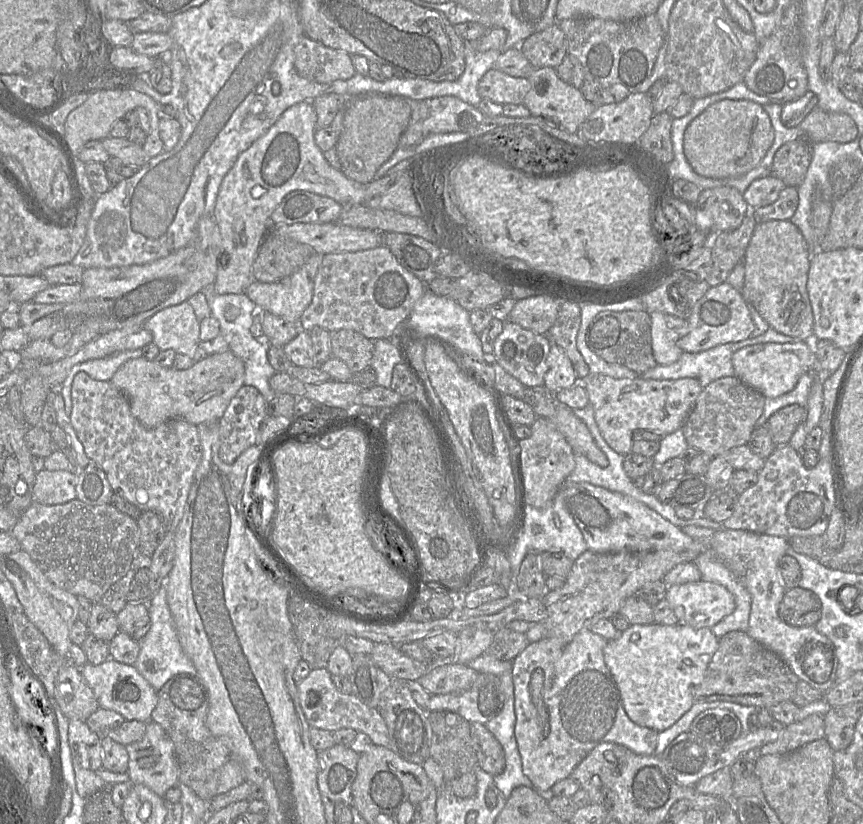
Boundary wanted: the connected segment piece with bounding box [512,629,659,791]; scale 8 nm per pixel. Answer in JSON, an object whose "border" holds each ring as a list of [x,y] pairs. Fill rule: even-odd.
{"border":[[[582,629],[568,644],[562,644],[557,639],[548,637],[529,643],[513,660],[515,738],[522,760],[523,773],[536,790],[550,790],[557,782],[570,777],[581,761],[603,742],[620,744],[638,755],[654,755],[659,732],[639,726],[628,717],[619,687],[604,661],[604,648],[607,643],[608,641],[600,635],[589,629]],[[536,669],[541,669],[544,675],[541,695],[549,713],[549,729],[543,729],[541,723],[537,723],[539,714],[529,689],[531,676]]]}

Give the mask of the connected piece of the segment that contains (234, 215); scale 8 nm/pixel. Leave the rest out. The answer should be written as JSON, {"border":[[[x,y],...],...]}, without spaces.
{"border":[[[303,101],[288,108],[279,119],[242,152],[232,168],[225,175],[215,203],[213,218],[219,228],[223,253],[228,256],[226,266],[217,270],[213,289],[216,294],[241,294],[255,281],[252,265],[258,250],[271,228],[270,216],[286,195],[293,191],[304,190],[331,198],[343,207],[362,204],[366,185],[347,178],[340,169],[331,166],[324,153],[315,144],[317,115],[311,101]]]}

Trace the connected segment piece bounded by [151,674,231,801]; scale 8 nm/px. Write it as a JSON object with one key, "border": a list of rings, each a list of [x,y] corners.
{"border":[[[178,674],[157,691],[158,703],[151,720],[161,725],[174,744],[179,767],[179,782],[190,787],[201,799],[211,801],[217,795],[220,768],[231,759],[229,748],[206,725],[208,693],[199,676]]]}

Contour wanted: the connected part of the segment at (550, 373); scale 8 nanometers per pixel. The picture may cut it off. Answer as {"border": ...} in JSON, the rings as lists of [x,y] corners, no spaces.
{"border":[[[551,344],[547,357],[547,371],[544,375],[544,386],[555,393],[575,385],[577,380],[572,363],[563,349]]]}

